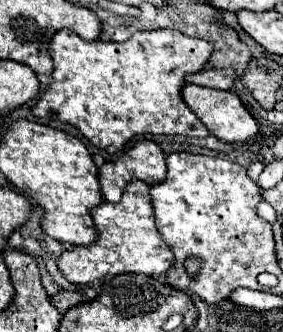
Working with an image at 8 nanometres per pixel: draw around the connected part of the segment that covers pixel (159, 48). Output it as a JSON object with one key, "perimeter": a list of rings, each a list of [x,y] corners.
{"perimeter":[[[59,30],[49,40],[49,56],[53,60],[51,84],[33,104],[31,114],[37,118],[59,120],[75,126],[93,146],[107,150],[109,154],[119,152],[131,138],[141,134],[183,134],[183,136],[209,136],[205,124],[185,106],[181,98],[181,88],[185,84],[185,74],[199,72],[213,52],[209,42],[201,38],[189,38],[177,30],[151,30],[135,32],[127,42],[85,42],[69,30]]]}

